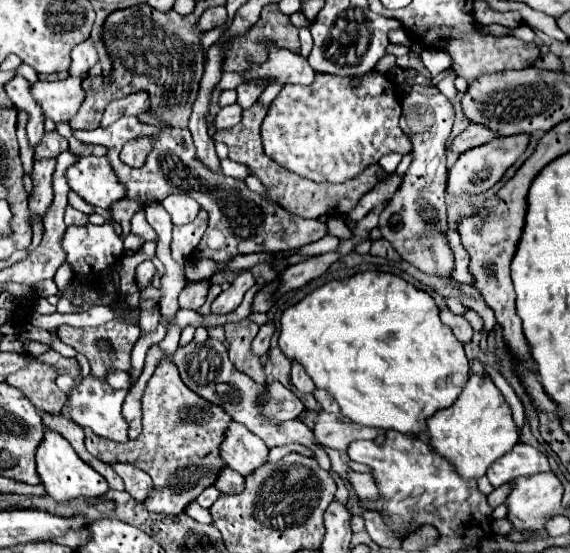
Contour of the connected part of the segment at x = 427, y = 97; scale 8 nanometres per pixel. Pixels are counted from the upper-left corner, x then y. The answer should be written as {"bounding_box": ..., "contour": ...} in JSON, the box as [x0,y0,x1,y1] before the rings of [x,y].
{"bounding_box":[380,86,454,280],"contour":[[[412,86],[410,94],[402,100],[402,118],[400,128],[412,142],[412,164],[380,214],[380,232],[382,236],[396,248],[396,252],[426,274],[434,274],[446,280],[452,280],[452,250],[448,250],[444,230],[446,224],[446,182],[448,182],[448,168],[446,168],[446,146],[454,122],[454,110],[450,100],[438,90],[428,86]]]}

